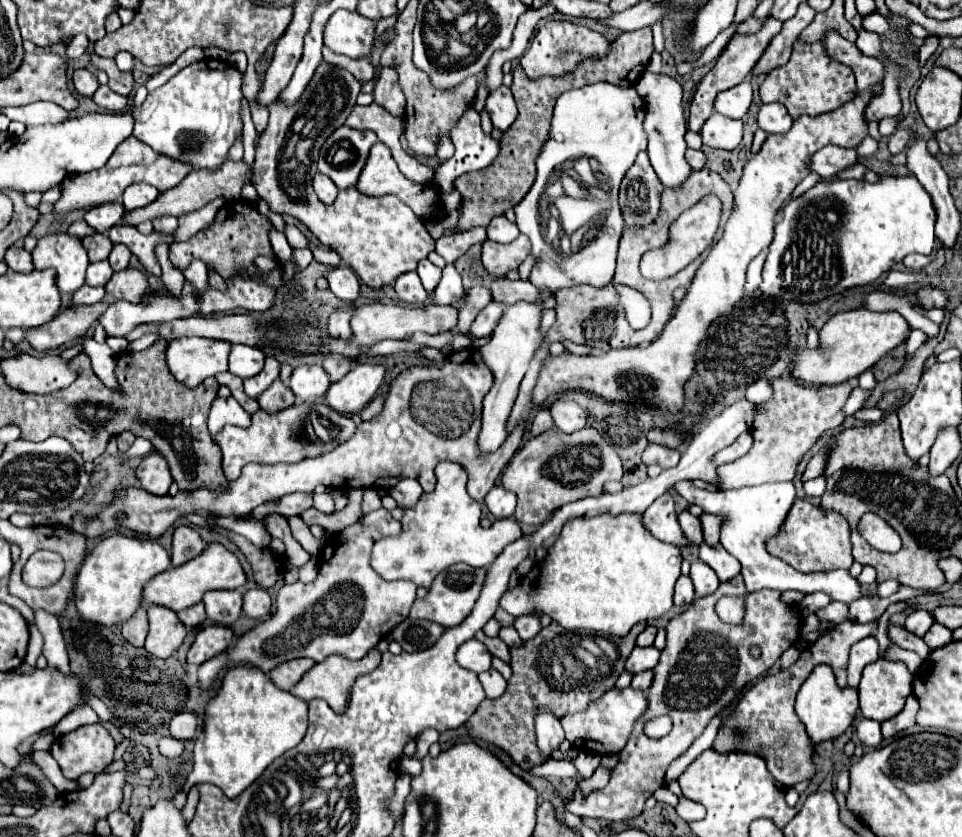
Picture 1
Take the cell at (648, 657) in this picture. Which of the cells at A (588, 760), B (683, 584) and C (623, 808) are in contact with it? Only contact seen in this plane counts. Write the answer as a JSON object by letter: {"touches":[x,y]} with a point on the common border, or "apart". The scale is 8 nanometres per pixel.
{"A":"apart","B":"apart","C":{"touches":[658,660]}}

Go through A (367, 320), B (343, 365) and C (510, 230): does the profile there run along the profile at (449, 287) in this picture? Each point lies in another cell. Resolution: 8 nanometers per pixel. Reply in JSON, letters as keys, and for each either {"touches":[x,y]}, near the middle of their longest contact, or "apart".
{"A":{"touches":[439,305]},"B":"apart","C":"apart"}

